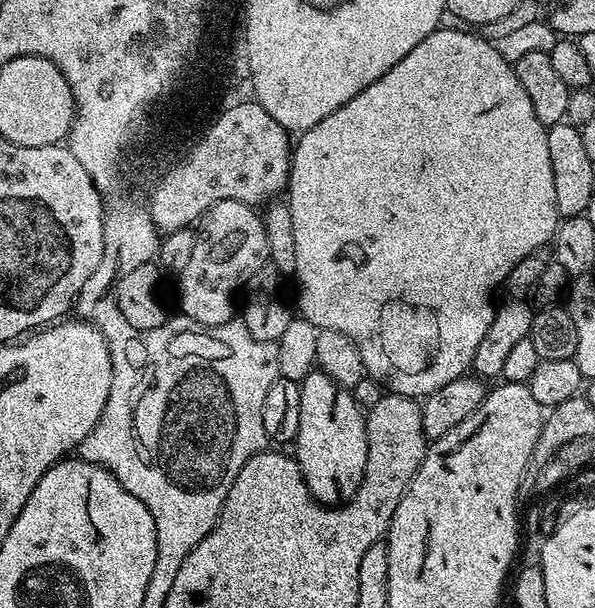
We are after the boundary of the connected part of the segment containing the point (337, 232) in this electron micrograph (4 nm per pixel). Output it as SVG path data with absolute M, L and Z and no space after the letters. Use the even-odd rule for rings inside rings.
M438 28L430 36L426 36L426 40L422 40L422 44L418 44L418 48L414 48L414 52L402 56L402 60L398 60L398 64L394 64L394 68L390 68L390 72L386 72L386 76L374 80L374 84L370 84L365 90L358 92L358 96L354 96L354 100L342 104L342 108L338 108L338 112L330 112L330 116L326 116L326 120L322 120L322 124L314 124L314 128L303 131L297 137L300 139L295 139L292 151L292 169L288 171L288 189L286 191L290 216L294 220L294 249L298 252L298 264L294 278L295 281L300 281L299 313L320 330L337 330L350 336L350 340L354 340L358 352L362 352L362 364L367 377L379 382L385 391L417 400L427 398L428 395L438 392L438 388L450 384L450 380L458 380L469 373L474 360L474 348L478 348L482 336L486 336L486 328L490 328L490 320L494 313L492 293L498 288L501 289L505 278L519 261L551 243L558 225L556 201L554 200L554 168L550 168L550 148L546 144L548 132L538 120L538 116L534 116L534 104L530 104L530 96L526 96L526 88L522 88L513 63L503 59L491 41L487 42L484 38L477 38L474 35L477 33L469 32L464 28L456 28L460 30L451 34L450 31L444 29Z

